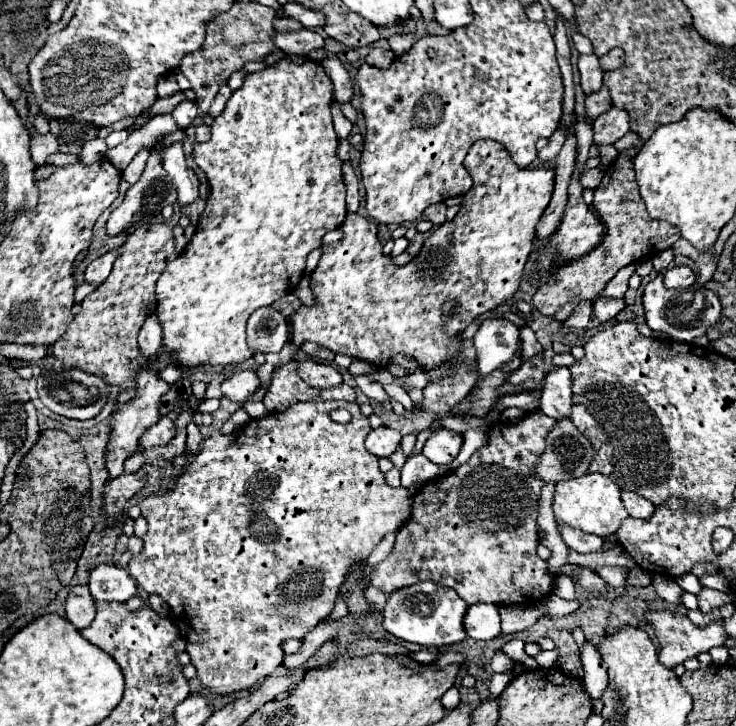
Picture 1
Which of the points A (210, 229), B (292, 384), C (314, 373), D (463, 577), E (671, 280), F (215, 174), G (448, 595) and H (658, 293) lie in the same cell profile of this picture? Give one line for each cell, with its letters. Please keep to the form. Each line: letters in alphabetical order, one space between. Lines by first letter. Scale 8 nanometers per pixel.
A F
B
C
D
E
G
H

